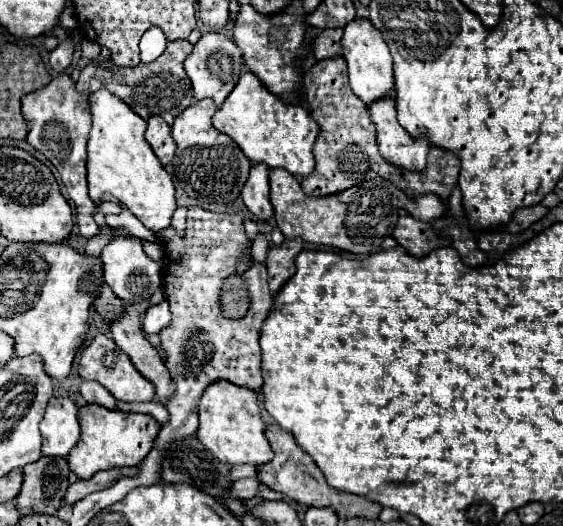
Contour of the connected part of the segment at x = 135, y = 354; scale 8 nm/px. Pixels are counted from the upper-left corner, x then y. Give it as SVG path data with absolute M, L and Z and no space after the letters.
M161 289L154 293L148 302L141 302L140 304L133 304L128 306L128 310L124 310L124 314L120 314L120 318L116 318L116 322L108 322L108 330L116 342L116 346L126 352L132 360L132 364L140 370L142 376L146 376L154 388L156 388L156 400L158 402L166 402L170 396L172 396L172 384L170 384L170 374L162 362L162 358L158 356L158 350L154 346L150 346L150 342L144 338L144 332L142 332L142 326L140 326L140 318L142 318L142 312L144 312L148 306L152 304L158 304L165 299L165 296Z

